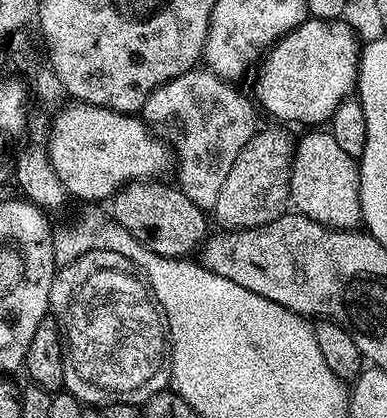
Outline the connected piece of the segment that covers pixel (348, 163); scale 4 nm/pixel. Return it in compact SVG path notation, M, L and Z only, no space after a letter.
M311 130L308 136L298 137L294 145L294 156L291 168L290 203L294 211L301 216L307 216L313 222L324 224L327 228L342 228L355 230L363 224L363 211L361 210L361 190L359 189L359 166L356 157L345 154L337 141L333 139L330 131Z

